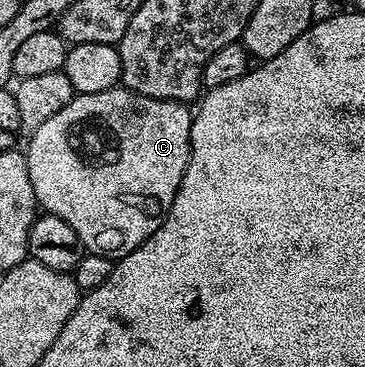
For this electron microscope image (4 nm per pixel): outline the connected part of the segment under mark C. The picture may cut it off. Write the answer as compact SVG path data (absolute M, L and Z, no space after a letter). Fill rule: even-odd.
M114 87L107 91L95 91L94 93L78 93L73 96L71 103L63 107L63 111L51 115L47 123L42 123L35 132L28 134L29 149L24 150L27 171L31 175L31 187L35 187L38 206L44 212L55 215L79 235L82 246L88 252L98 253L110 259L126 257L131 251L135 251L148 237L155 235L159 227L165 222L169 214L171 203L179 191L179 183L185 174L185 168L189 162L189 144L191 143L191 127L193 126L193 113L188 104L180 101L168 101L167 99L151 99L147 95L139 95L135 91L124 87Z

